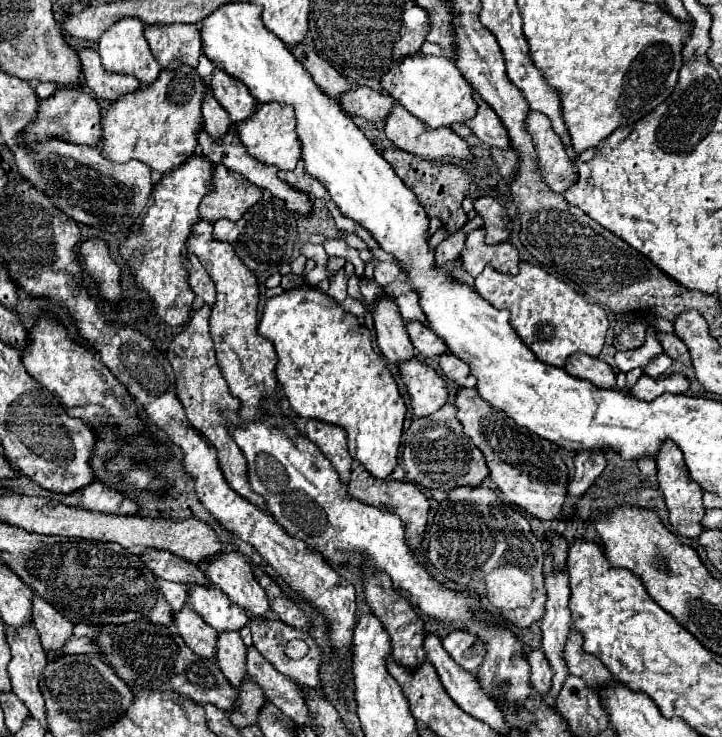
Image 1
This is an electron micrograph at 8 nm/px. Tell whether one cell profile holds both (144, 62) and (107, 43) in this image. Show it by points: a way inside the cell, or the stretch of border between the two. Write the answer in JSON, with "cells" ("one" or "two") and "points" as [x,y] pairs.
{"cells":"one","points":[[142,63],[128,44]]}

